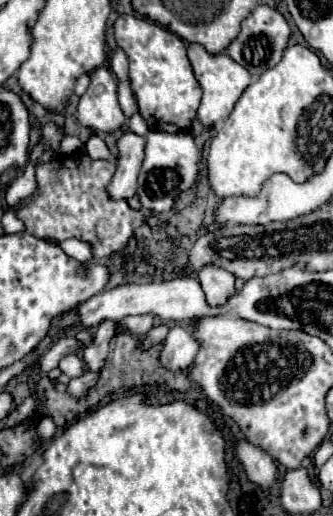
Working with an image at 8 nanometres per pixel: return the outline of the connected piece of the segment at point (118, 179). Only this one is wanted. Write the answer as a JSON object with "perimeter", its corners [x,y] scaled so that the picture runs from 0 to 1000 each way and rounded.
{"perimeter":[[[381,256],[351,275],[351,287],[357,287],[357,314],[321,360],[321,372],[333,388],[387,388],[411,376],[411,337],[429,314],[435,267]]]}

